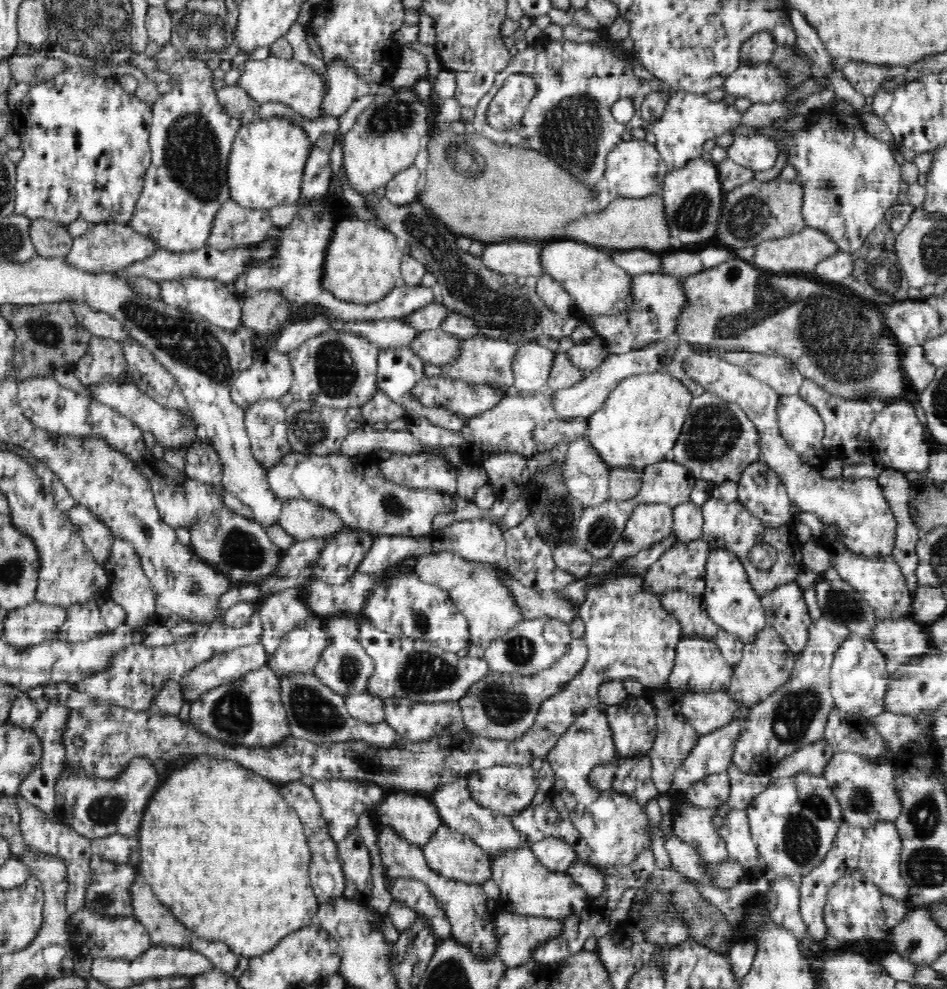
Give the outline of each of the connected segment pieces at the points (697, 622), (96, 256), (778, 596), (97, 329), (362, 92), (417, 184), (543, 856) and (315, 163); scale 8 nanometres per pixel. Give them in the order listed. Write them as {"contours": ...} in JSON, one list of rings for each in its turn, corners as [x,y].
{"contours":[[[[674,589],[659,596],[660,604],[676,618],[683,636],[713,638],[719,626],[707,614],[703,595]]],[[[91,223],[88,231],[72,242],[72,248],[65,254],[76,268],[92,273],[114,273],[131,266],[132,263],[142,262],[150,258],[154,252],[162,250],[157,238],[136,232],[128,224],[122,223]]],[[[797,582],[778,586],[764,594],[761,603],[767,626],[778,631],[782,642],[797,657],[806,646],[808,626],[812,622],[802,588]]],[[[69,303],[78,322],[92,335],[114,339],[119,343],[122,339],[130,337],[124,325],[120,321],[114,320],[109,314],[98,312],[86,304]]],[[[339,58],[326,64],[326,69],[329,75],[330,90],[322,100],[321,110],[336,118],[342,116],[355,100],[363,96],[389,97],[396,94],[396,91],[390,88],[388,81],[368,84],[355,73],[355,70],[347,62],[342,62]]],[[[412,164],[390,179],[385,186],[385,197],[398,206],[418,200],[423,174]]],[[[558,837],[540,839],[531,844],[530,848],[541,866],[552,872],[565,872],[573,861],[579,860],[572,846]]],[[[314,146],[304,167],[303,179],[301,182],[302,199],[325,200],[329,195],[329,188],[332,186],[332,169],[330,168],[329,154]]]]}

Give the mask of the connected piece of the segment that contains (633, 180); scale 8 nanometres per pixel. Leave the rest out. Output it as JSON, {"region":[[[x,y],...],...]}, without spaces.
{"region":[[[633,138],[620,142],[606,156],[603,184],[616,198],[639,199],[650,195],[662,195],[663,180],[668,171],[666,161],[662,160],[661,154],[654,144],[648,143],[646,139]]]}

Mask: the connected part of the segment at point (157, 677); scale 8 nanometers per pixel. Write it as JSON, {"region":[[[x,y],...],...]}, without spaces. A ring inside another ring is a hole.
{"region":[[[256,612],[251,616],[248,624],[245,624],[240,628],[230,628],[224,625],[214,628],[200,628],[198,632],[188,635],[185,639],[174,641],[172,644],[164,646],[149,646],[135,642],[132,646],[124,648],[120,654],[114,656],[112,664],[106,670],[95,672],[94,675],[89,676],[87,679],[81,680],[77,683],[56,683],[42,687],[32,688],[28,690],[28,697],[30,697],[40,712],[44,711],[50,705],[65,706],[68,709],[82,709],[84,706],[94,705],[123,705],[124,708],[146,711],[148,709],[154,709],[153,698],[158,692],[158,689],[163,687],[163,684],[168,679],[174,679],[178,681],[187,673],[193,666],[200,664],[212,658],[215,654],[230,651],[234,648],[238,648],[241,645],[248,645],[249,643],[255,643],[260,641],[264,627],[260,620],[260,614]]]}

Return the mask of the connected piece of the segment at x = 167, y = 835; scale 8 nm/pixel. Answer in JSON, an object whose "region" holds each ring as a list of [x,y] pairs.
{"region":[[[223,760],[223,763],[208,763],[206,766],[202,766],[202,764],[200,766],[198,764],[182,766],[182,768],[174,770],[172,774],[168,774],[168,778],[160,784],[158,788],[160,792],[157,790],[150,800],[152,804],[150,802],[147,804],[139,834],[136,836],[139,840],[140,851],[140,860],[136,867],[138,873],[144,876],[148,880],[148,884],[152,886],[158,900],[162,900],[168,906],[169,912],[185,928],[192,931],[196,938],[210,940],[209,943],[225,944],[233,955],[252,961],[271,952],[276,944],[293,932],[317,923],[319,902],[308,876],[311,852],[303,824],[296,811],[281,796],[280,786],[272,784],[272,781],[260,777],[238,763],[228,763],[228,760]]]}

